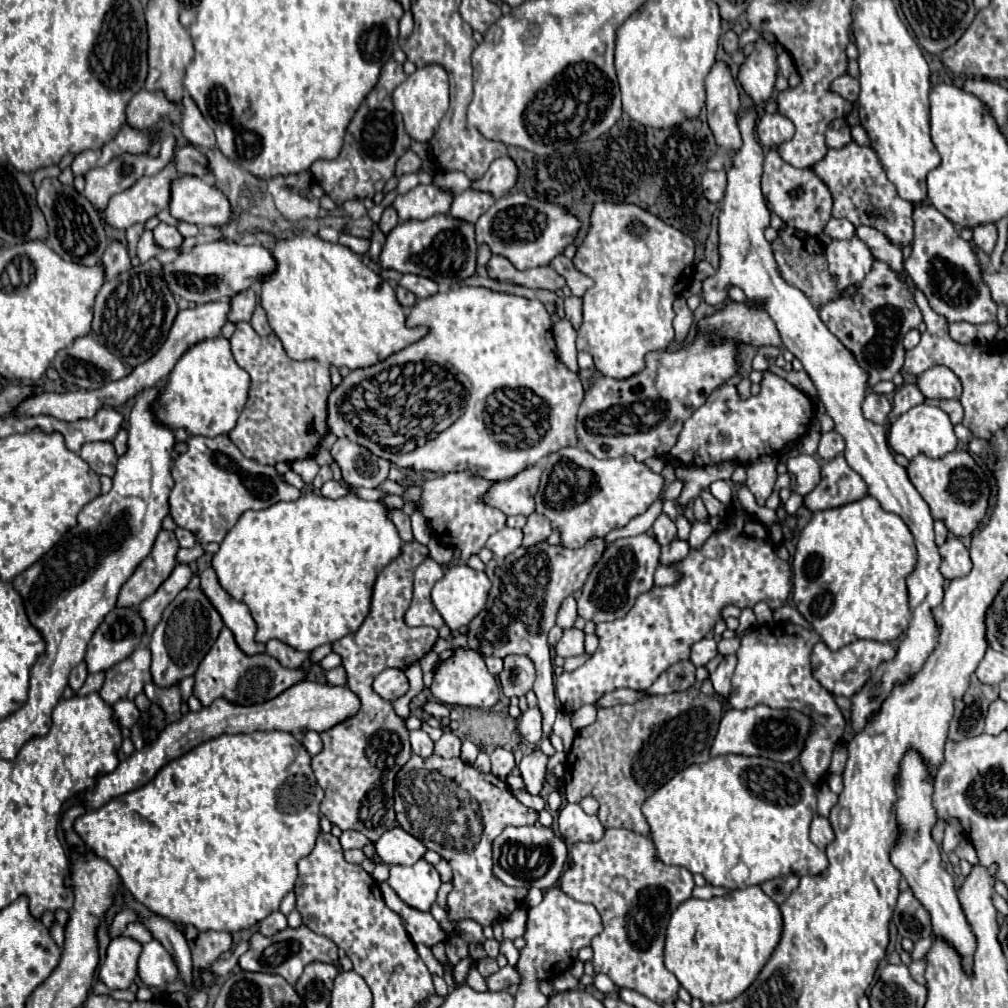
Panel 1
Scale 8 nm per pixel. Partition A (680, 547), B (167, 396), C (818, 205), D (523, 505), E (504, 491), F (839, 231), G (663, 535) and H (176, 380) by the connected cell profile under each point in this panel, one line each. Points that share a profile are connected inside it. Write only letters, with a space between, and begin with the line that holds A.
A
B H
C
D E
F
G

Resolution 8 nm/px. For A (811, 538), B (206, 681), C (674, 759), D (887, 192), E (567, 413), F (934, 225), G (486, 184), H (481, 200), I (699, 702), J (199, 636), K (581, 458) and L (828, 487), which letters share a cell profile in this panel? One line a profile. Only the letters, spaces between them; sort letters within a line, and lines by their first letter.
A
B
C I
D
E
F
G
H
J
K
L

